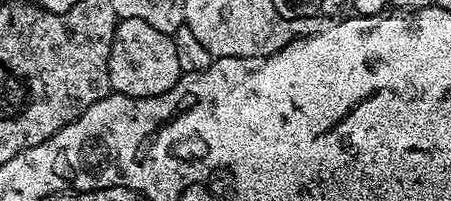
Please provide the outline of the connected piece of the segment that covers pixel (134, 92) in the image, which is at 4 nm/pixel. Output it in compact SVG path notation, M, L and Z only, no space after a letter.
M121 18L110 48L110 84L113 91L131 98L153 98L166 92L181 76L173 35L150 28L146 20Z

